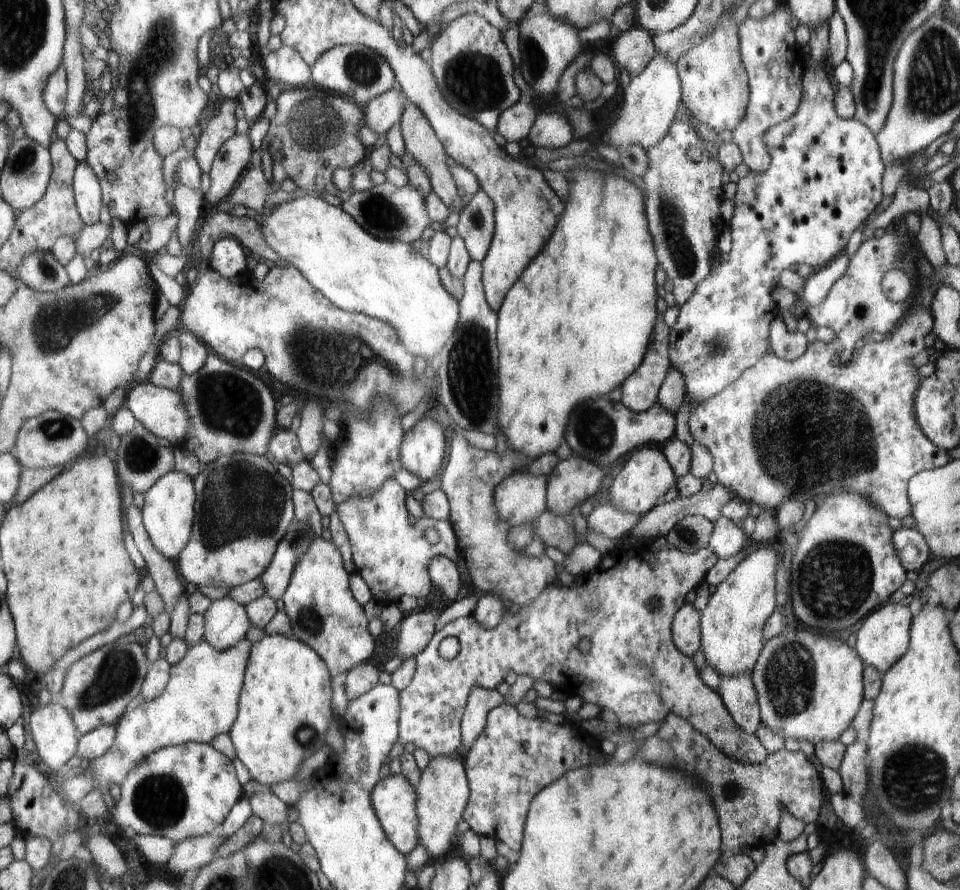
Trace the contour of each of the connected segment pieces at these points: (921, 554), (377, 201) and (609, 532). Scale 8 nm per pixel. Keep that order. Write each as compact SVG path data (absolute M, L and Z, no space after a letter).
M900 527L895 532L895 548L903 567L918 573L926 564L930 551L921 532Z
M386 181L367 191L353 190L352 196L339 203L339 206L344 209L344 212L349 212L373 237L387 241L402 241L410 246L432 224L428 218L424 194L420 194L420 190L414 188L410 183L398 187Z
M610 503L596 504L587 516L587 526L590 531L621 543L638 526L639 520L634 513L620 512Z

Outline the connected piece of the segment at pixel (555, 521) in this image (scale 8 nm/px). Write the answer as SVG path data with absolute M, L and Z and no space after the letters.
M544 511L533 524L534 538L538 538L544 546L558 548L565 555L570 554L577 545L572 521L560 517L552 511Z

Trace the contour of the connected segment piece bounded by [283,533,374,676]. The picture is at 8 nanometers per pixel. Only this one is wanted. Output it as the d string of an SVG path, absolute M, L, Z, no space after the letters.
M314 533L310 547L299 556L290 586L283 596L284 611L292 620L294 638L304 640L304 644L315 649L326 661L332 676L350 671L352 666L356 667L374 654L366 612L352 598L348 586L348 574L338 548Z

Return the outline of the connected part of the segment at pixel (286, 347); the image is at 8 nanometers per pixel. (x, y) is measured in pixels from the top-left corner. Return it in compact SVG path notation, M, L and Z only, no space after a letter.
M277 264L274 265L268 271L264 280L255 279L252 272L244 272L243 275L234 276L234 278L226 278L222 276L218 271L214 271L210 268L207 272L204 272L198 276L196 285L193 286L188 298L186 298L185 308L181 314L180 328L188 330L199 337L204 344L208 346L210 351L219 353L220 356L224 356L226 360L232 363L234 360L240 362L241 358L246 353L246 348L258 348L260 352L264 352L264 358L266 358L265 366L274 376L282 382L300 390L300 392L306 392L306 394L312 394L312 396L322 396L322 398L328 398L328 400L344 400L352 406L358 406L362 412L370 413L373 410L373 401L375 397L381 395L384 399L391 401L395 408L398 409L400 419L408 412L412 412L426 396L426 378L424 376L416 376L414 374L414 358L416 356L410 356L406 352L406 348L400 344L400 339L396 329L383 320L352 311L345 311L344 309L338 308L335 304L327 299L316 289L310 281L297 269L294 265Z

